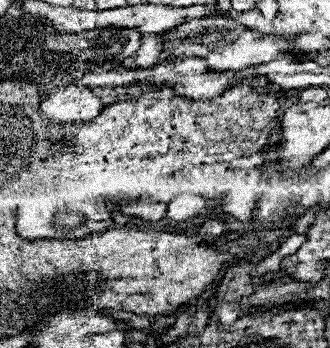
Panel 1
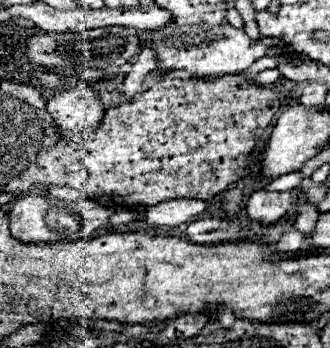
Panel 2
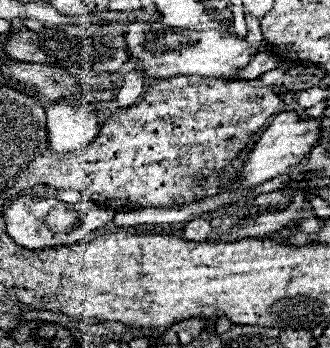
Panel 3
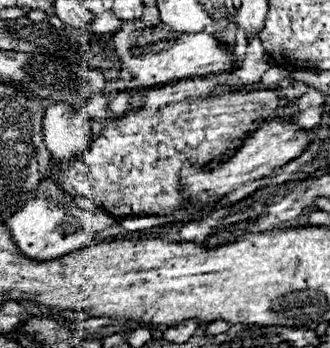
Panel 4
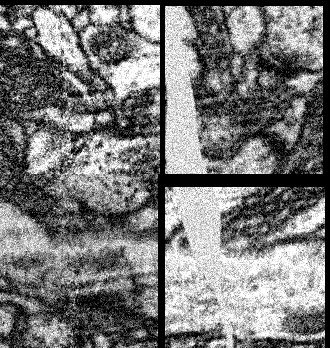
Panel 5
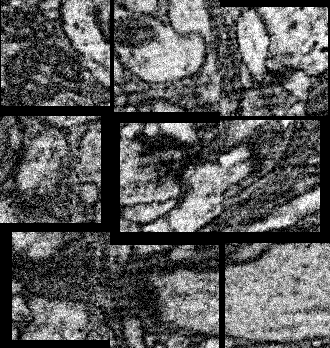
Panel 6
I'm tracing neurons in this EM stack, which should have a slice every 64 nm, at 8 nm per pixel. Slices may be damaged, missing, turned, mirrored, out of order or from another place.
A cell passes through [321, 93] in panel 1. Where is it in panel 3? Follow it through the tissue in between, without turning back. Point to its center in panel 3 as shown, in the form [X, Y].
[309, 97]

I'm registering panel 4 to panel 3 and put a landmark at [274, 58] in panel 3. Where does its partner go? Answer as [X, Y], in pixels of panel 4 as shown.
[272, 60]

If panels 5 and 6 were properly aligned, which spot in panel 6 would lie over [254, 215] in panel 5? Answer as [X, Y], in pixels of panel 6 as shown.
[235, 209]

